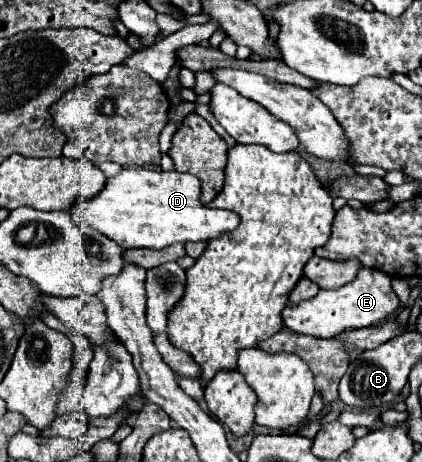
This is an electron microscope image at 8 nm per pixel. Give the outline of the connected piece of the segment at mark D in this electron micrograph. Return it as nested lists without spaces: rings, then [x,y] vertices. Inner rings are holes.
[[[123,168],[117,176],[107,178],[105,188],[99,194],[95,194],[93,198],[79,198],[77,204],[71,208],[71,216],[75,224],[87,224],[97,228],[101,234],[117,242],[121,248],[149,248],[149,250],[161,250],[177,242],[183,244],[201,240],[205,242],[239,226],[237,214],[229,210],[205,208],[199,196],[201,196],[201,182],[191,174],[181,174],[177,170],[157,172],[149,168]]]

